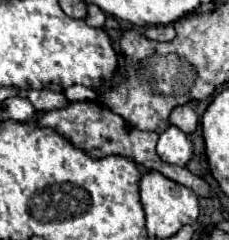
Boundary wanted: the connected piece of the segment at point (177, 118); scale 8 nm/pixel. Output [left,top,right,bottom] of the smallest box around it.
[169,105,199,135]

